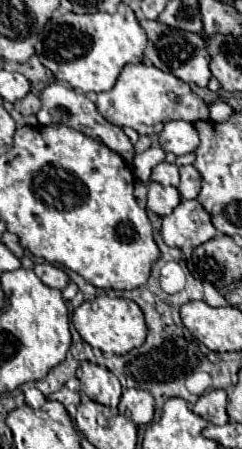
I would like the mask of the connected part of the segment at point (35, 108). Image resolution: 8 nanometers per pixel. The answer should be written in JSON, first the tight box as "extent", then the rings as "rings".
{"extent":[16,93,40,117],"rings":[[[28,93],[24,99],[16,101],[16,109],[28,117],[28,115],[36,115],[40,111],[40,97],[34,95],[34,93]]]}

